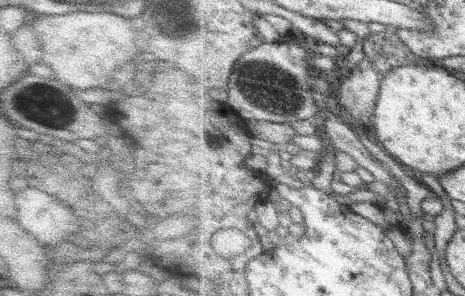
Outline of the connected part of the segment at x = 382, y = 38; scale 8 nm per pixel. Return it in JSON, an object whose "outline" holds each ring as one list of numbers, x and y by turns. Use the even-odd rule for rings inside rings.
{"outline":[[394,29,371,33,365,40,364,51,382,77,401,66,433,64,430,59,418,56,408,45,404,44,397,30]]}

